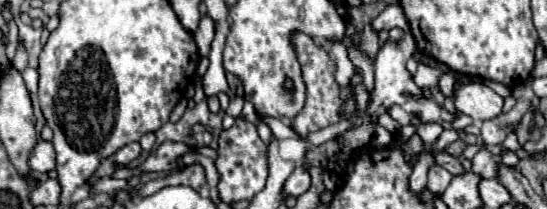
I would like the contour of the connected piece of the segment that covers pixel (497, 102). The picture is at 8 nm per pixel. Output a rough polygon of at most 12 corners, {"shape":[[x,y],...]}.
{"shape":[[484,82],[456,88],[454,104],[474,120],[496,118],[504,98]]}

